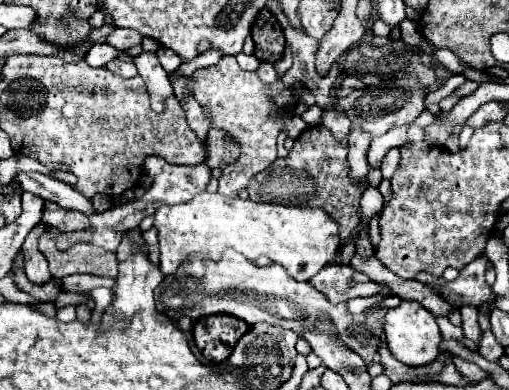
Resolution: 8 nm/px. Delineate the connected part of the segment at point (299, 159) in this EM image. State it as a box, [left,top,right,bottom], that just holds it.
[247,126,361,244]

